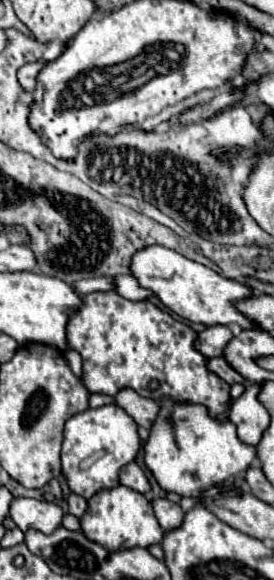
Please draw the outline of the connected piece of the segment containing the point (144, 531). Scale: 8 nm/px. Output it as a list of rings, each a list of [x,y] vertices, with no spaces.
[[[118,485],[110,491],[96,493],[88,501],[88,511],[80,519],[80,525],[82,525],[82,533],[90,541],[94,541],[106,549],[112,549],[112,551],[134,549],[134,547],[148,549],[150,545],[160,543],[162,535],[164,535],[164,531],[154,515],[152,503],[144,495],[140,495],[138,491],[128,489],[124,485]]]

